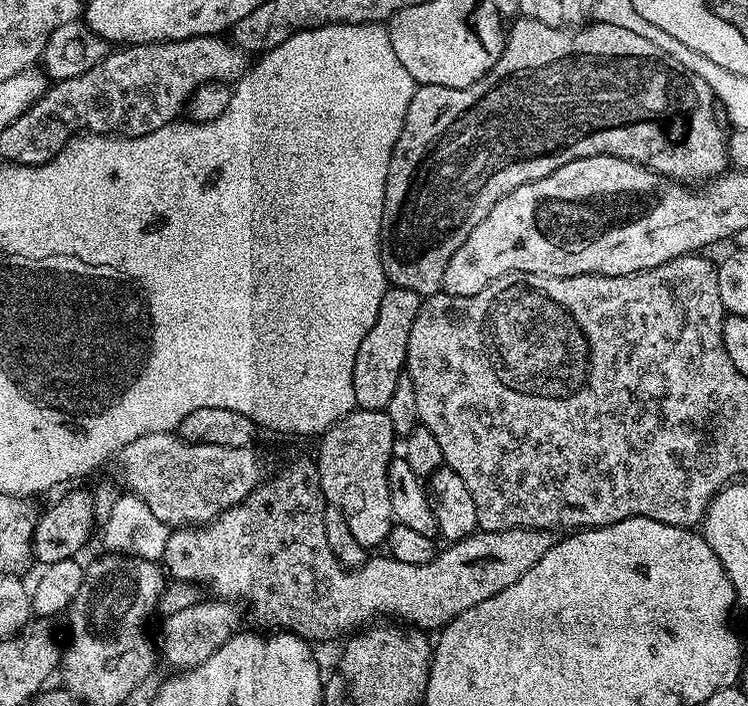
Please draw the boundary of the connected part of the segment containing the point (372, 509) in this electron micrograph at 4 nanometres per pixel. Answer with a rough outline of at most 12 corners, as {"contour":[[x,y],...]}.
{"contour":[[356,408],[319,437],[320,489],[361,546],[394,521],[385,412]]}

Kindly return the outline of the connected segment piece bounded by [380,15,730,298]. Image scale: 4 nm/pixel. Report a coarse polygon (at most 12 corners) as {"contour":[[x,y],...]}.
{"contour":[[526,15],[421,84],[380,257],[421,298],[494,202],[591,156],[729,167],[710,86],[619,26]]}

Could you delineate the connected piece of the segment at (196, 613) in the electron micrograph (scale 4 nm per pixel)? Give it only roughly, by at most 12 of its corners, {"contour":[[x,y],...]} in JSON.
{"contour":[[204,598],[163,617],[158,652],[196,668],[241,627],[235,603]]}

